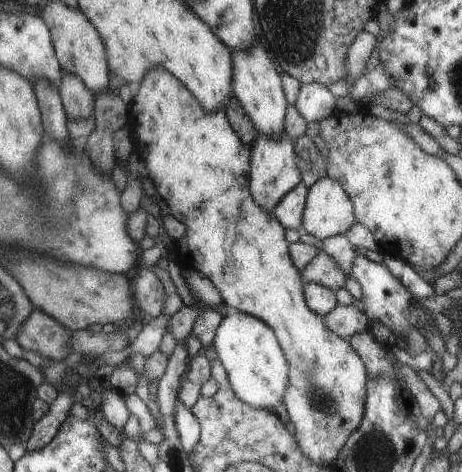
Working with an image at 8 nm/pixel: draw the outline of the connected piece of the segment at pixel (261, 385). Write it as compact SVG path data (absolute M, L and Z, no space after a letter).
M235 310L223 317L211 345L222 362L234 394L252 408L275 410L288 389L288 360L274 330L260 318Z

